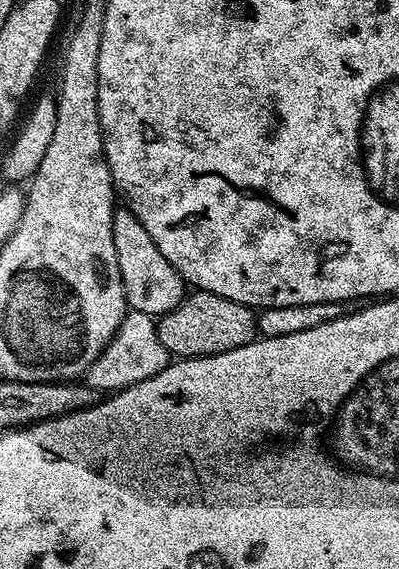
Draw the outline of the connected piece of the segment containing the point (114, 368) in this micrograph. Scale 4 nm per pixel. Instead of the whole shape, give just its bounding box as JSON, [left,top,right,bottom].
[85,310,169,393]

